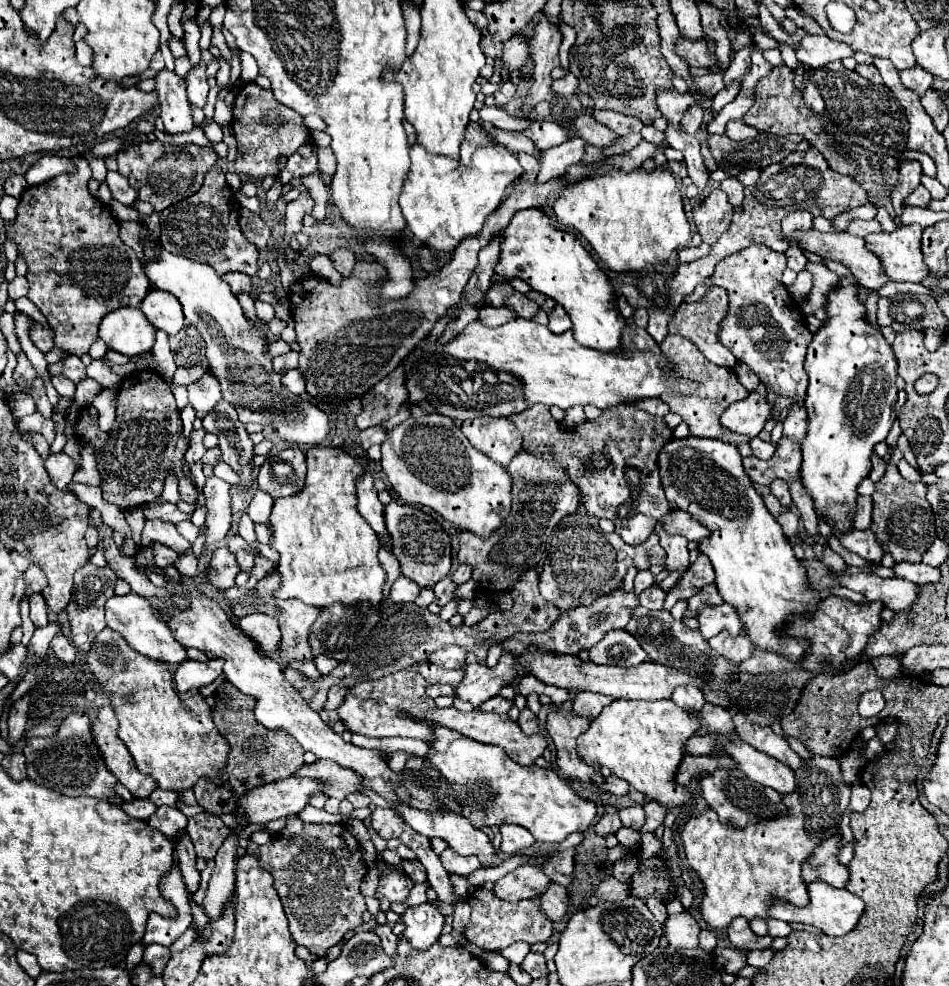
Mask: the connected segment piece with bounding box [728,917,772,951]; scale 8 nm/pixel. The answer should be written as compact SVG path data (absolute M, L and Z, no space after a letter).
M738 917L734 919L734 923L730 923L728 927L728 937L730 937L730 943L736 947L736 949L766 949L770 947L772 943L772 937L758 937L754 935L754 931L750 929L748 921Z

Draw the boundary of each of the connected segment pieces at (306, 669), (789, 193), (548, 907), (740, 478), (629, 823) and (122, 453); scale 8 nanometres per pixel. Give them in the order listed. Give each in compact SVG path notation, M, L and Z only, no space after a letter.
M290 660L288 667L298 669L306 674L308 677L318 680L321 677L320 672L316 669L313 661L301 662L296 660Z
M810 147L802 153L790 153L784 161L772 163L770 167L760 171L760 179L758 179L756 185L744 189L742 209L740 211L734 209L734 217L732 217L730 227L720 237L720 241L710 249L710 253L706 257L698 259L698 261L676 265L674 279L668 283L670 303L666 305L666 309L656 309L654 307L654 311L648 311L650 319L648 319L646 331L660 345L662 339L668 335L668 321L670 321L672 313L676 311L676 307L682 303L682 297L692 293L698 283L706 281L714 273L714 267L718 265L718 261L722 261L726 255L750 247L750 245L766 245L774 251L786 251L788 243L782 239L780 221L788 213L792 213L796 209L806 209L814 217L822 215L826 219L834 219L836 215L840 215L844 211L850 211L854 207L866 205L866 203L868 203L866 191L852 177L832 171L828 167L826 159L822 157L822 153L814 147Z
M552 883L552 887L548 887L540 897L540 909L552 921L560 921L566 915L566 889L562 885Z
M692 435L684 439L672 437L670 443L662 447L662 453L658 453L658 469L670 507L688 511L698 523L708 527L710 535L698 543L698 551L710 559L716 571L718 591L726 603L738 607L740 621L752 643L798 663L808 643L778 637L776 629L790 615L814 611L820 599L812 593L806 571L794 557L782 527L768 513L762 497L752 487L742 467L738 447L720 439Z
M624 807L624 809L620 809L620 819L622 819L622 825L624 827L642 829L644 809L642 807Z
M142 369L124 379L118 393L116 423L108 433L100 431L94 407L84 407L80 411L74 433L80 441L86 441L96 449L96 467L102 477L100 487L106 503L114 503L120 509L130 509L158 499L168 469L174 469L178 475L182 501L196 501L198 491L182 471L184 453L188 451L190 443L182 435L182 419L176 399L168 383L156 371Z

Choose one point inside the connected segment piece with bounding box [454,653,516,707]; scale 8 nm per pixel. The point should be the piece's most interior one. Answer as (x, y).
(480, 683)

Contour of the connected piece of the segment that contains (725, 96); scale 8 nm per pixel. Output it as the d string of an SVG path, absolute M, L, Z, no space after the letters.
M734 83L734 85L730 85L730 87L724 87L724 89L714 97L714 101L712 101L714 113L720 113L720 109L722 109L726 103L734 101L734 97L738 95L738 91L740 91L740 85L738 85L738 83Z

